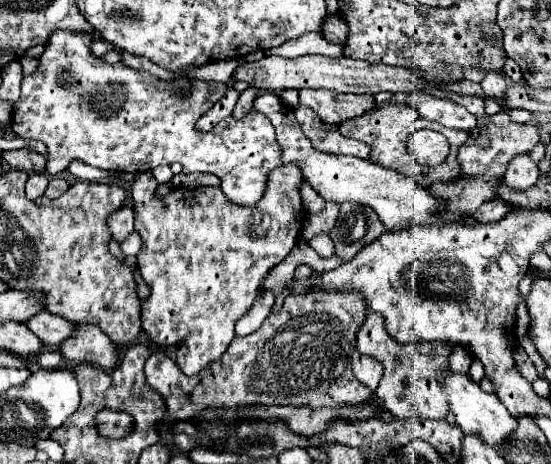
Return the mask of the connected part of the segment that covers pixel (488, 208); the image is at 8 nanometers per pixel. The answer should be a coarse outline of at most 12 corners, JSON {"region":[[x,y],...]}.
{"region":[[489,200],[477,208],[477,222],[497,222],[509,212],[503,200]]}

